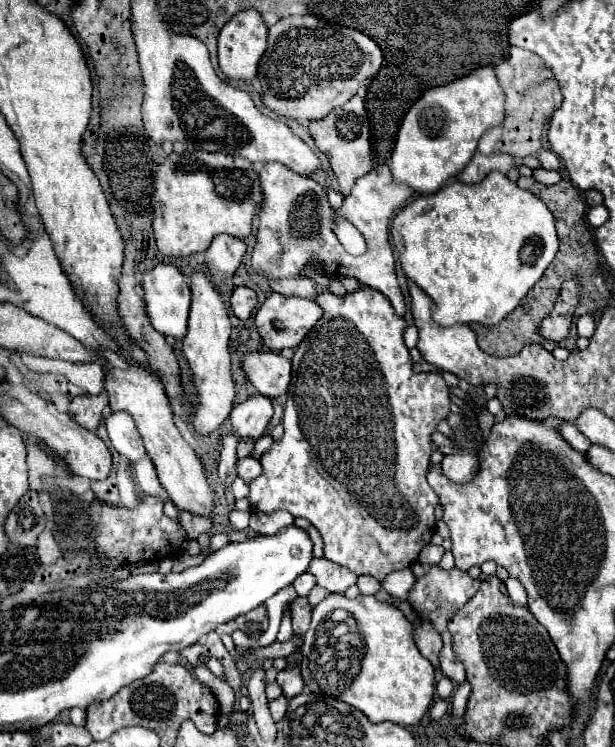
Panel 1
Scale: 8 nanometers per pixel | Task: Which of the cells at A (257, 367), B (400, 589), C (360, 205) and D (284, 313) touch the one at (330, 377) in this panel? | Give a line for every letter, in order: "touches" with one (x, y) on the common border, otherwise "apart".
A: touches (289, 382)
B: touches (394, 570)
C: touches (385, 297)
D: touches (314, 325)

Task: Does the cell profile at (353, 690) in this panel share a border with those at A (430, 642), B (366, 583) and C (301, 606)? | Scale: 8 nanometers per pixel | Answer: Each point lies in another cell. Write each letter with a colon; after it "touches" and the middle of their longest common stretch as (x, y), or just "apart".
A: touches (420, 651)
B: touches (367, 594)
C: touches (309, 624)

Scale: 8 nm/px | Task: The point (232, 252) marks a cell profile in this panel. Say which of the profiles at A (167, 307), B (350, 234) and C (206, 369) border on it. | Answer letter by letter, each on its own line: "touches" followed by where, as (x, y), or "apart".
A: apart
B: apart
C: touches (210, 275)

